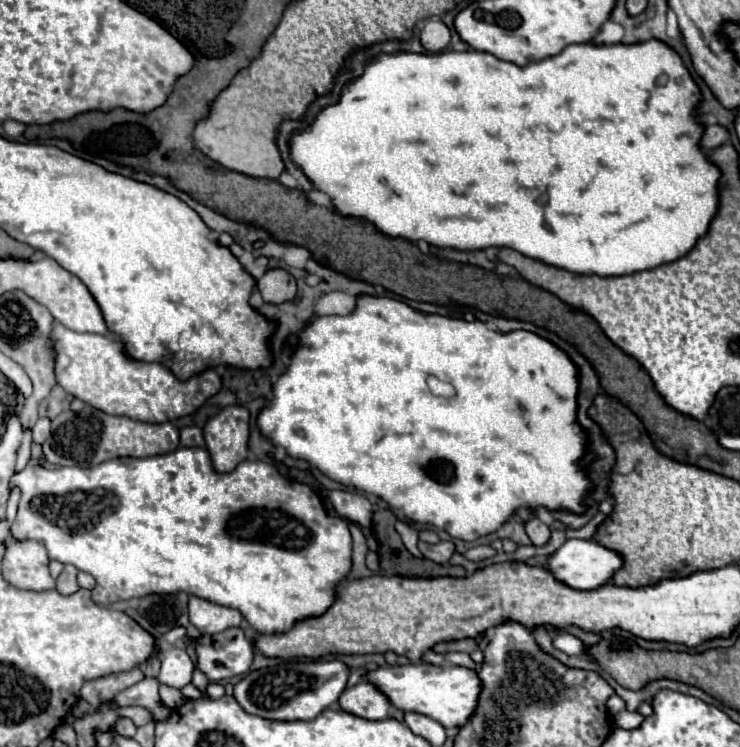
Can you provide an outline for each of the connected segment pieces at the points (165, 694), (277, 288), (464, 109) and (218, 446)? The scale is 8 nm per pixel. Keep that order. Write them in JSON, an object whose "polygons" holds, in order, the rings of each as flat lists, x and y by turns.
{"polygons":[[[160,686,158,692,160,692,162,702,164,702,170,710,174,710,174,708,178,708,182,702,186,702,186,698,180,694,178,688,172,688,172,686]],[[268,270,260,280,258,288,262,292,264,302,282,304,296,296,296,280,286,270]],[[648,40,648,42,642,42,642,44,632,44,632,46,626,46,626,44,612,44,612,46,596,46,596,44,570,44,566,46,560,54,556,56,550,56,550,58,544,58,540,62,530,62,526,66,516,66,512,62,504,62,504,60,498,60,496,56,492,54,486,54,486,52,476,52,476,50,466,50,466,52,456,52,456,50,444,50,444,52,438,52,438,54,414,54,414,52,398,52,398,54,378,54,374,56,362,76,354,78,354,80,348,80,342,90,340,90,340,98,336,104,330,104,330,106,324,106,316,118,302,130,294,132,290,136,290,144,288,144,288,150,290,150,290,160,304,172,304,176,312,182,312,186,330,196,332,204,334,204,334,210,340,214,340,216,352,216,352,218,364,218,368,222,374,224,374,228,390,238,404,238,404,240,410,240,410,242,416,242,416,240,424,240,432,246,438,246,438,248,456,248,456,250,486,250,486,248,512,248,512,250,518,250,520,254,528,256,528,258,534,258,534,260,540,260,540,262,546,262,550,266,556,266,556,268,566,268,574,274,596,274,596,276,622,276,622,274,634,274,634,272,640,272,640,270,652,270,660,264,666,264,666,262,674,262,678,258,682,258,684,254,688,254,696,240,702,238,702,234,706,234,708,226,710,226,710,220,714,218,716,210,718,210,718,178,720,178,720,170,710,162,706,160,708,156,700,150,698,146,698,140,702,138,702,126,694,122,692,118,692,112,694,112,694,104,700,100,700,92,698,92,698,86,694,84,694,80,690,78,686,66,682,64,680,56,670,48,666,46,664,42,660,40]],[[226,406,208,418,202,434,214,470,232,472,248,454,248,420,244,406]]]}

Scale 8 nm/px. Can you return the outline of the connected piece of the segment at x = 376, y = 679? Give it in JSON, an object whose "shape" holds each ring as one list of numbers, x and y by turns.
{"shape":[[408,664,408,666,378,668,376,672,368,672,366,680,374,682,396,708,404,712,418,712,430,716,436,722,440,722,444,728,452,728,452,726,462,728,478,708,478,698,482,692,482,680,478,678,476,670,452,666,452,664,444,664,444,666]]}

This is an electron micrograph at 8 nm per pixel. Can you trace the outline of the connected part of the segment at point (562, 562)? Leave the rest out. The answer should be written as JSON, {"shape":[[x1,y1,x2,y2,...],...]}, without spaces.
{"shape":[[566,540,546,560,546,570,552,572,558,582,562,582,574,590,594,590,594,588,610,582,614,572,620,566,622,566,622,558,616,552,600,546,594,540]]}

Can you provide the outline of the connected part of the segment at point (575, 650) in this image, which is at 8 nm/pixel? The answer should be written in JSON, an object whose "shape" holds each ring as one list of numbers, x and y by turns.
{"shape":[[556,634,556,636,552,636,552,646,554,646,556,650,566,652,566,654,584,656,584,644,582,644,578,638,570,636,570,634]]}

